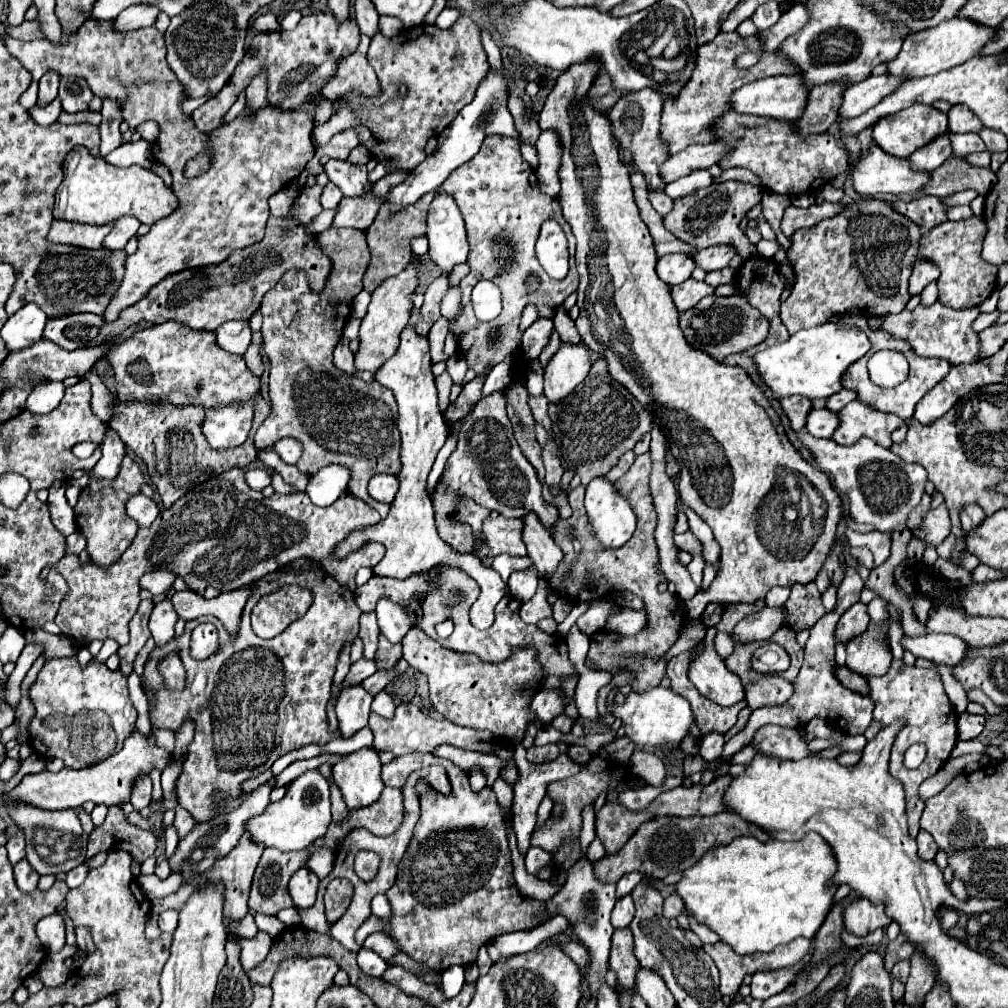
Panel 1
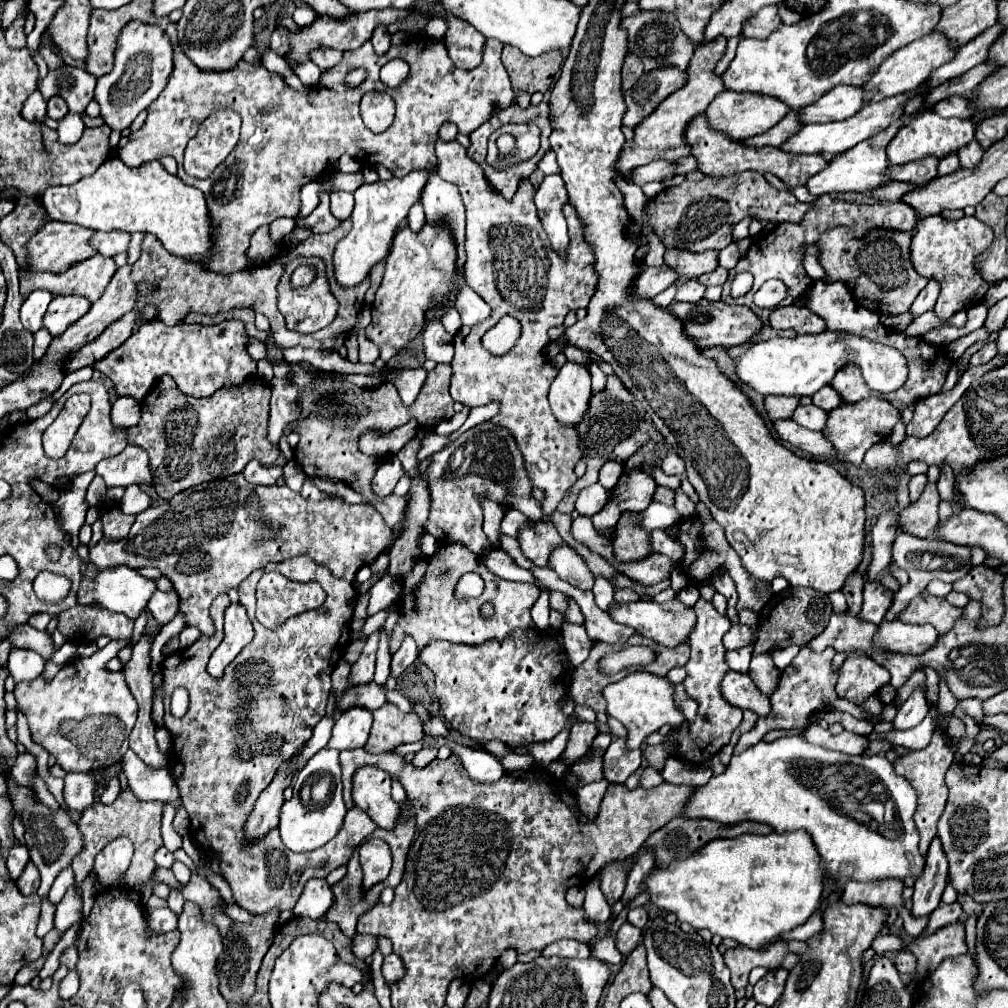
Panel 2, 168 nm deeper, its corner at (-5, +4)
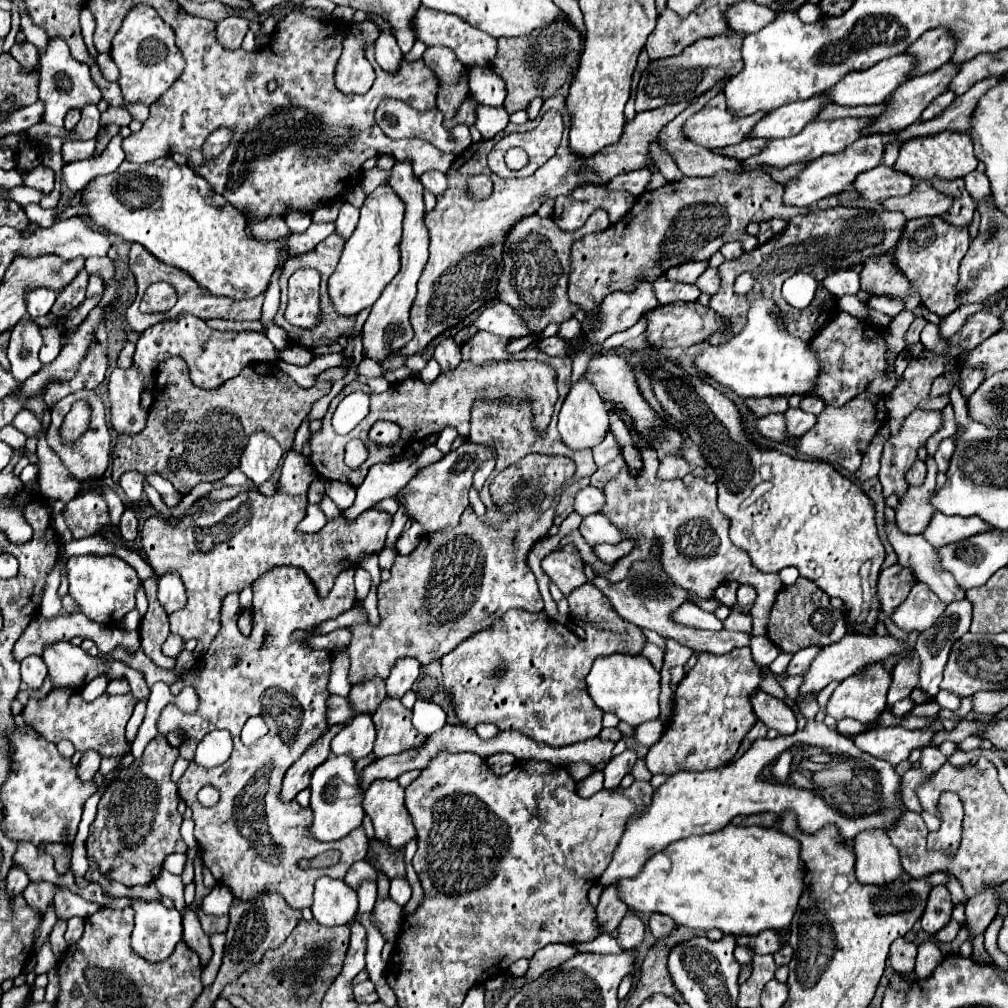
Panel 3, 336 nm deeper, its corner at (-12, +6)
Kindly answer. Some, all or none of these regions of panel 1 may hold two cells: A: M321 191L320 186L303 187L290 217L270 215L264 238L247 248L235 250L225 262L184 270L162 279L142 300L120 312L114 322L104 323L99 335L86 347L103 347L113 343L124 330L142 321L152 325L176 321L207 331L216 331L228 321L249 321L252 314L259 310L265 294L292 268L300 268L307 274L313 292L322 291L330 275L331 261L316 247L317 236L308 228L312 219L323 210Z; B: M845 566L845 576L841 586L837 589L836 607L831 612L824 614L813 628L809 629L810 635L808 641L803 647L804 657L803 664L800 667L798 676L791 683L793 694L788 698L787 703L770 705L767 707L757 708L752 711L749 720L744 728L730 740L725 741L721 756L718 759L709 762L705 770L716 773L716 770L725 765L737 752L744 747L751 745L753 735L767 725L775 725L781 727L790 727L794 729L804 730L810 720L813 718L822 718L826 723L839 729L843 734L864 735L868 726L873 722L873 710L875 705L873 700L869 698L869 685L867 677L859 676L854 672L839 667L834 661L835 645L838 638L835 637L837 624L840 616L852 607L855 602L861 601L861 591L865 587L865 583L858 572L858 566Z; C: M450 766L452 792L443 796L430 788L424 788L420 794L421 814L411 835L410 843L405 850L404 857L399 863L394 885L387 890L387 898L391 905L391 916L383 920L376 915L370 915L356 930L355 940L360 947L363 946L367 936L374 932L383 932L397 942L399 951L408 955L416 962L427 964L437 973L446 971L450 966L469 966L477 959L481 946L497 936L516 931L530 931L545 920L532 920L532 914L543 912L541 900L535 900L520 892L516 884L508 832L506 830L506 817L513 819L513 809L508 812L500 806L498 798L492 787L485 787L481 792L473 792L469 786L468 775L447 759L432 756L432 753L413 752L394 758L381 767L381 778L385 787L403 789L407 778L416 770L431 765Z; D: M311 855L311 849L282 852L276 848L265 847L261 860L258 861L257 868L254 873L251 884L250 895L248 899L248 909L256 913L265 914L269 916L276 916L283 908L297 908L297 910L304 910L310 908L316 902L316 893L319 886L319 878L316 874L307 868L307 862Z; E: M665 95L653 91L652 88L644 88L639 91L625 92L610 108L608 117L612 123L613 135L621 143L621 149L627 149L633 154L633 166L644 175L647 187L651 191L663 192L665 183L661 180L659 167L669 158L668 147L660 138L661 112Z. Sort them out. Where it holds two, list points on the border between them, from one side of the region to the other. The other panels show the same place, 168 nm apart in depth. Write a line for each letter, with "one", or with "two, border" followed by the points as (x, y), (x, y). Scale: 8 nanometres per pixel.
A: one
B: two, border (836, 665), (834, 669), (835, 676), (845, 687), (857, 691), (861, 695), (868, 695)
C: one
D: two, border (306, 867), (301, 867), (289, 878), (287, 887), (293, 905)
E: one

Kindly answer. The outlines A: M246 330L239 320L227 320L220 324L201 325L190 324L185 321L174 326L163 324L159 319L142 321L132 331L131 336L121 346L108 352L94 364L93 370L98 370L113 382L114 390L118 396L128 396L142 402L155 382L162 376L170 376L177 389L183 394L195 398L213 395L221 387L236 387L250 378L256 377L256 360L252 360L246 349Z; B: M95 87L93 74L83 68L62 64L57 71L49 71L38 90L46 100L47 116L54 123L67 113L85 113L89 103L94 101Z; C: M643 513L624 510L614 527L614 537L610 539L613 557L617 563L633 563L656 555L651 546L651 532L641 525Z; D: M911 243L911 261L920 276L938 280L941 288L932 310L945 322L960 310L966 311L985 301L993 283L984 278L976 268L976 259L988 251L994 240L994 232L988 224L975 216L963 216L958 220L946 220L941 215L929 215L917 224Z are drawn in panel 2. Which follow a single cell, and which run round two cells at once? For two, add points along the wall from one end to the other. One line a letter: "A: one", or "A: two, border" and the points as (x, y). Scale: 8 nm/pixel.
A: one
B: two, border (46, 101), (53, 94), (58, 94), (66, 104), (68, 112)
C: one
D: one

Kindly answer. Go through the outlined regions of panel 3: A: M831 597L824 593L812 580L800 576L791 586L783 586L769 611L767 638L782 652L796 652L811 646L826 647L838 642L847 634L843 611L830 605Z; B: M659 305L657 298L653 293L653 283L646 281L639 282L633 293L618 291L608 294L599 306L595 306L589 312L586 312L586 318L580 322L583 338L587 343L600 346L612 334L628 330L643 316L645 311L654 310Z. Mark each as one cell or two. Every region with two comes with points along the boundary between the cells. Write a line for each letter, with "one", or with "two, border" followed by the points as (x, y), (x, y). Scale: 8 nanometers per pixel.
A: one
B: one

